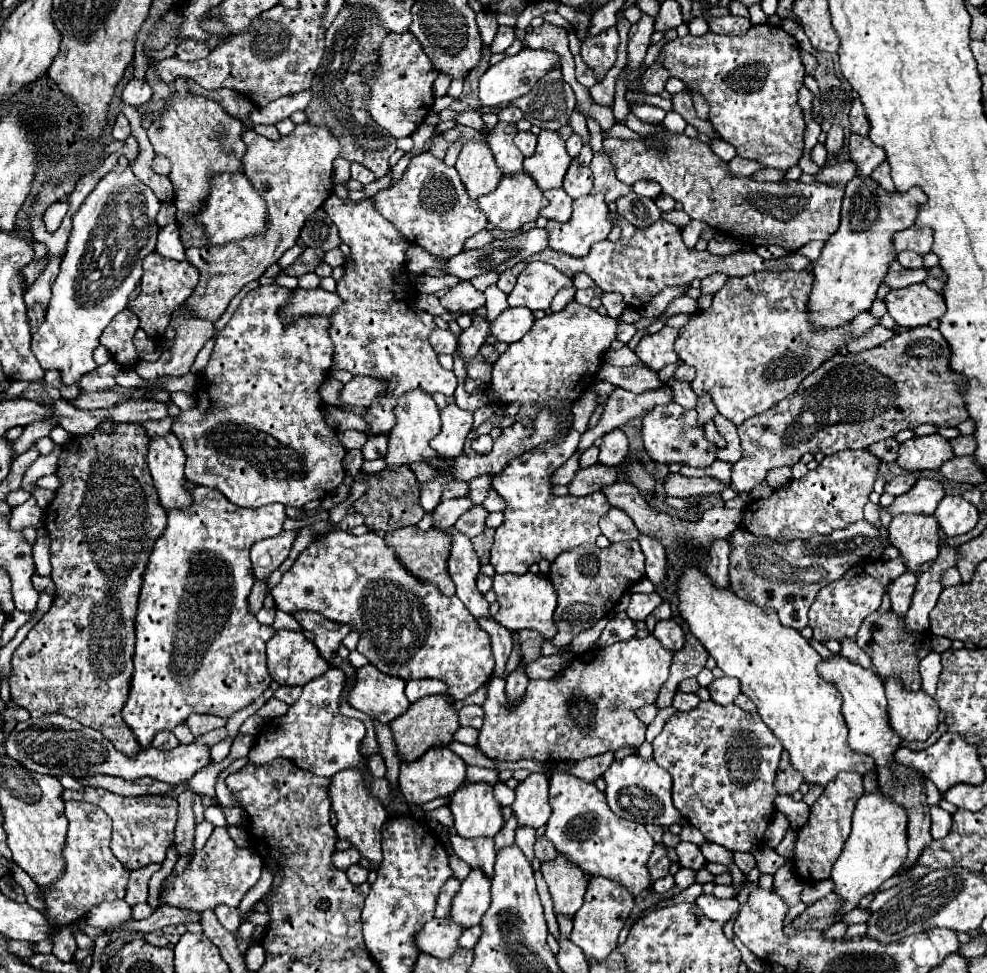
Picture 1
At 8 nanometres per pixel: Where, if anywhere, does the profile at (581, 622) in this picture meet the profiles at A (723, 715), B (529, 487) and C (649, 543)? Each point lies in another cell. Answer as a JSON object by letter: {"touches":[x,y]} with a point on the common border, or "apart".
{"A":"apart","B":{"touches":[570,549]},"C":{"touches":[644,556]}}

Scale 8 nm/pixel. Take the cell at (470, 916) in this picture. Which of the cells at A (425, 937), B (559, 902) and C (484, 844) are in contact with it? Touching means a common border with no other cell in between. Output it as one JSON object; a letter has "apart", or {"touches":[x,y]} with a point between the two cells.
{"A":{"touches":[457,922]},"B":"apart","C":{"touches":[483,871]}}

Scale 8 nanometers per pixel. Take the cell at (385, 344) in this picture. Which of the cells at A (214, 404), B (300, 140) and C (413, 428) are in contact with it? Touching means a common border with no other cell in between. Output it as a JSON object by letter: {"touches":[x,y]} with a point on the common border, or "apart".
{"A":{"touches":[331,341]},"B":{"touches":[326,199]},"C":{"touches":[400,397]}}

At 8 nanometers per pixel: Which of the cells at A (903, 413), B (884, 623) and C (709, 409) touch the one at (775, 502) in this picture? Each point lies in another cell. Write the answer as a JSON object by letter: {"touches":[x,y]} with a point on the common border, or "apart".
{"A":{"touches":[845,450]},"B":"apart","C":"apart"}

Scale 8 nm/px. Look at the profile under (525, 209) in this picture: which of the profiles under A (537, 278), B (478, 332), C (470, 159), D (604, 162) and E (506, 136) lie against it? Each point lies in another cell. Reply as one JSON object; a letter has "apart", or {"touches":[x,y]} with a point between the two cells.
{"A":"apart","B":"apart","C":{"touches":[493,190]},"D":"apart","E":{"touches":[513,174]}}

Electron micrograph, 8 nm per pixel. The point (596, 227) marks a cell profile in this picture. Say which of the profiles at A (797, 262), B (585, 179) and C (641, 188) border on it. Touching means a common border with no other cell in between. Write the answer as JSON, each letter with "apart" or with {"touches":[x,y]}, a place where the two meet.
{"A":{"touches":[576,256]},"B":{"touches":[582,196]},"C":"apart"}

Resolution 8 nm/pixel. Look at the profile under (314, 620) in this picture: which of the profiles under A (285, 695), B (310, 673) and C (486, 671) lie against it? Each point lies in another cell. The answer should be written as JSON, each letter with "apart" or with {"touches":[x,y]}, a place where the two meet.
{"A":"apart","B":{"touches":[320,654]},"C":{"touches":[324,616]}}

